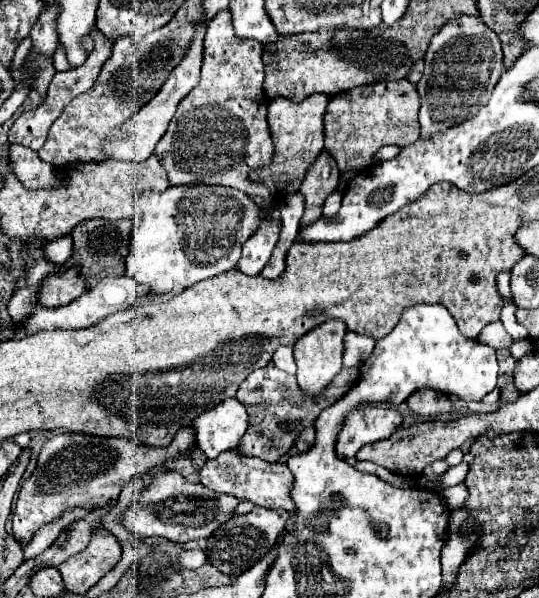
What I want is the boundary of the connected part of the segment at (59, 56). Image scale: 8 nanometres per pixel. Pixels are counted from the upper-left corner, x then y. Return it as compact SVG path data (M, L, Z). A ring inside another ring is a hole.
M58 45L56 53L54 53L53 55L53 64L57 72L69 71L70 69L72 69L71 65L66 59L66 54L62 45Z

